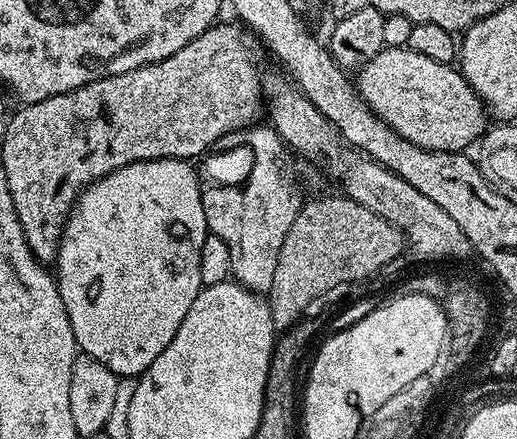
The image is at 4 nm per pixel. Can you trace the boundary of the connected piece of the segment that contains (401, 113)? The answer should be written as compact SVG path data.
M408 45L401 47L386 46L371 61L367 61L355 75L355 86L377 116L399 137L411 141L411 145L419 145L428 151L464 152L478 142L487 130L487 108L471 85L461 75L456 66L431 61L431 57L423 57L423 53L415 53Z

